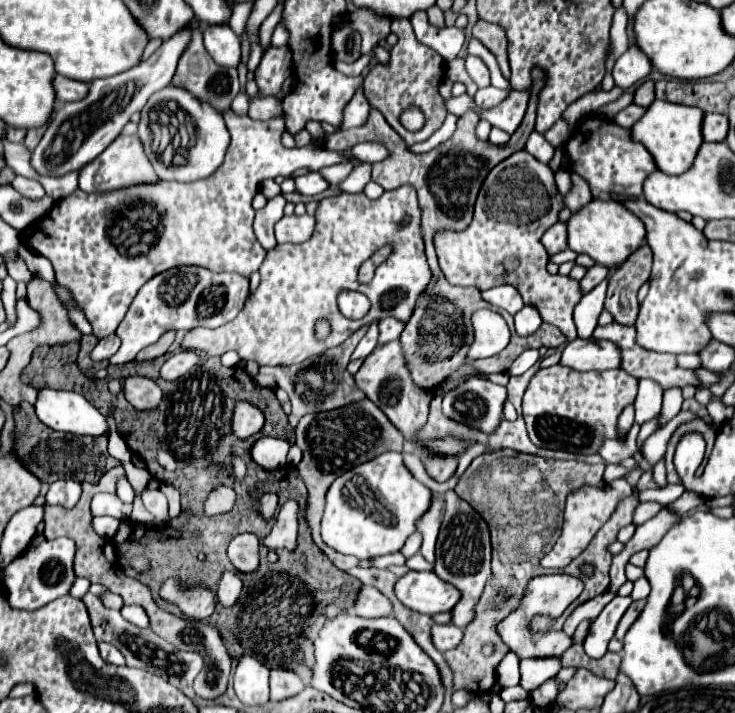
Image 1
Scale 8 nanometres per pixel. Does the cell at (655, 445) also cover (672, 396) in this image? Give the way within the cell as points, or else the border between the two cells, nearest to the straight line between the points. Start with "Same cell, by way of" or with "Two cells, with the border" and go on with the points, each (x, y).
Two cells, with the border (661, 426), (667, 424), (670, 420), (672, 420), (672, 418), (674, 418), (674, 416), (677, 416), (681, 411)

